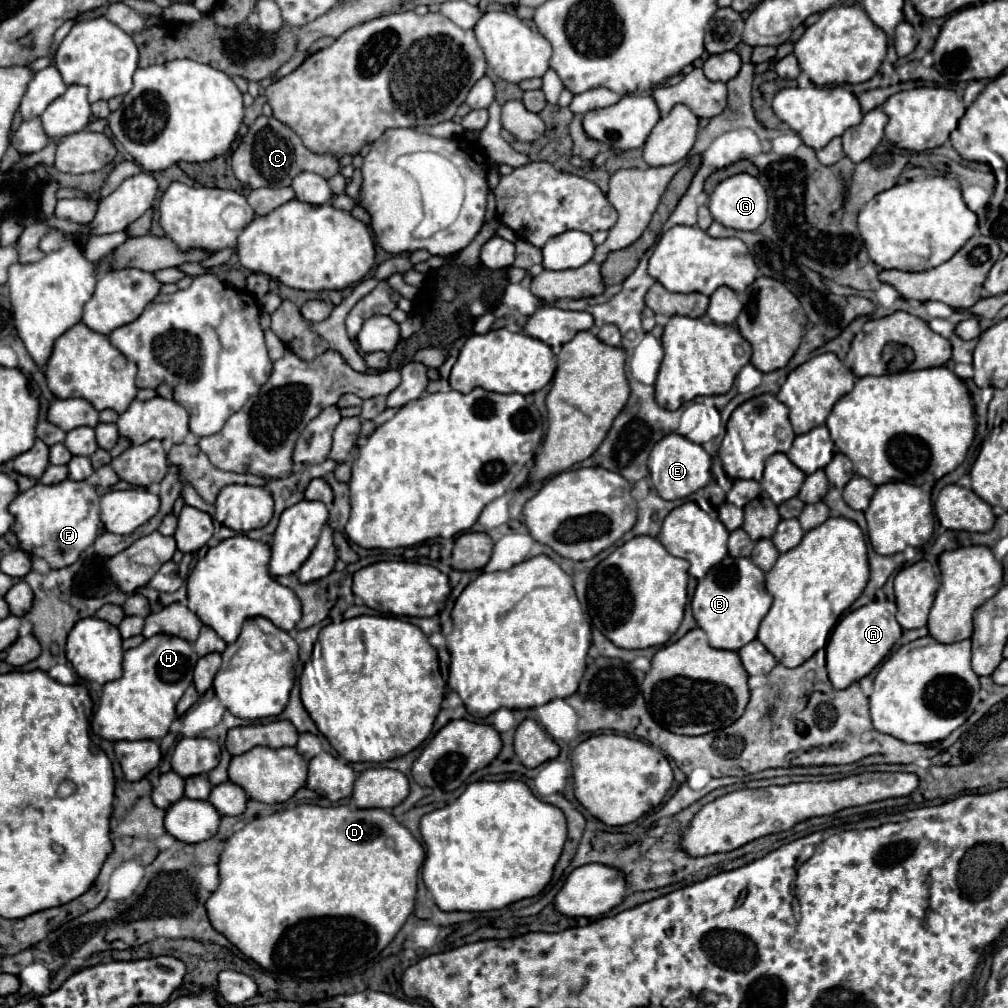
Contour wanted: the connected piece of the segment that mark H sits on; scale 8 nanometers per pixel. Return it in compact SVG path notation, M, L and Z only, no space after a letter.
M164 634L152 636L140 646L124 652L124 674L104 684L100 706L92 718L92 732L112 742L164 738L176 718L178 700L192 684L196 662L198 656L188 640Z

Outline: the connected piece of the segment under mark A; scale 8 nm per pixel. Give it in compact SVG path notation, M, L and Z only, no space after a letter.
M890 600L882 602L870 602L858 610L848 612L834 628L829 637L825 649L826 674L834 688L848 688L850 684L858 682L866 674L870 674L884 656L894 648L894 644L900 640L902 628L896 622L896 604Z

